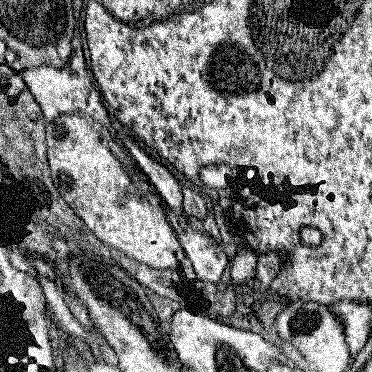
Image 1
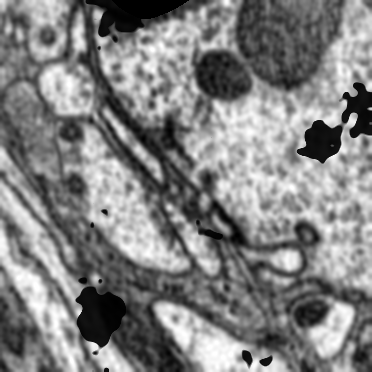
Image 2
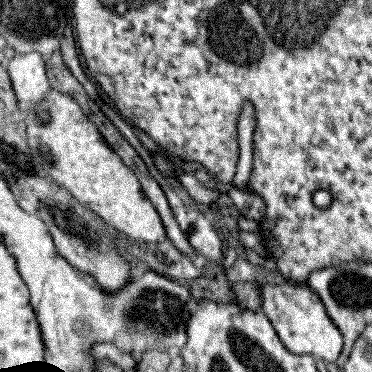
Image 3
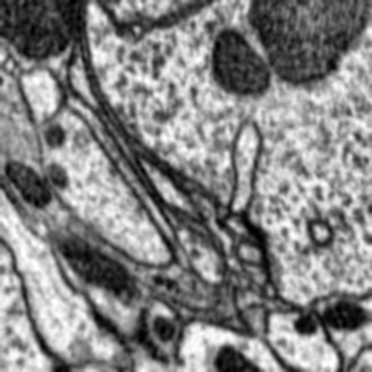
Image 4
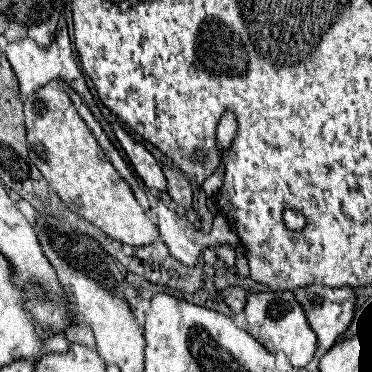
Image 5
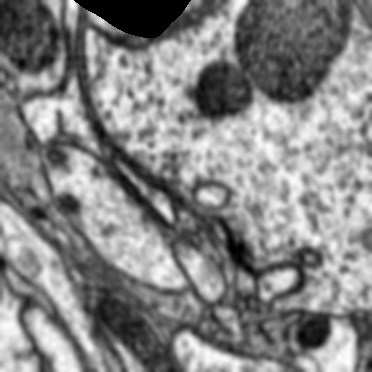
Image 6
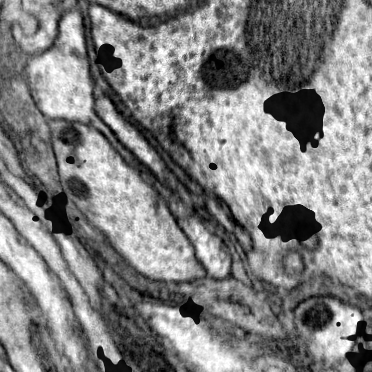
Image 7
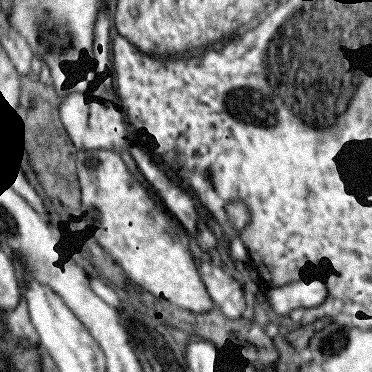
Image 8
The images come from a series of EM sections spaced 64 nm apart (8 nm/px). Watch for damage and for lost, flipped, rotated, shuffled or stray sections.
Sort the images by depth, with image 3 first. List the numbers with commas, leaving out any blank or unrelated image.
3, 4, 5, 1, 6, 8, 2, 7

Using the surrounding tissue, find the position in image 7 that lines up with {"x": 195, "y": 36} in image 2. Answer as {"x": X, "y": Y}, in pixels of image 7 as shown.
{"x": 204, "y": 34}

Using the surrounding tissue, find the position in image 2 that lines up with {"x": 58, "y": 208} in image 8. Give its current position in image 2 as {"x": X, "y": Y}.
{"x": 34, "y": 178}

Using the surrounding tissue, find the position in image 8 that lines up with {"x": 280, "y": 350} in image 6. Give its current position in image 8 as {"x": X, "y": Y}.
{"x": 299, "y": 363}

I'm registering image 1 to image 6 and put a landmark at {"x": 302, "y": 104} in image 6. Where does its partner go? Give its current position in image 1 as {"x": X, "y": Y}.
{"x": 306, "y": 87}

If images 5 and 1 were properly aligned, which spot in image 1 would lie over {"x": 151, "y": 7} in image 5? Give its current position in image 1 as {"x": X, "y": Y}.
{"x": 165, "y": 28}

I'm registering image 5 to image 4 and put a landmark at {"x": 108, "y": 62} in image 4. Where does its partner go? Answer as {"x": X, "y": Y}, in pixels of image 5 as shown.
{"x": 93, "y": 38}

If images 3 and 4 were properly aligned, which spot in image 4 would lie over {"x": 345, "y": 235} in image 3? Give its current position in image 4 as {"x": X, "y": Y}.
{"x": 345, "y": 267}

